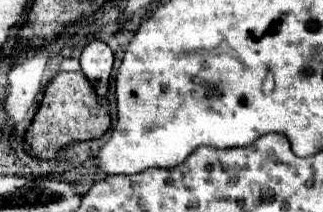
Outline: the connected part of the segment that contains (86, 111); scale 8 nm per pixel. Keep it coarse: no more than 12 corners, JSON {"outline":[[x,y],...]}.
{"outline":[[59,73],[25,133],[39,159],[105,135],[87,77]]}

